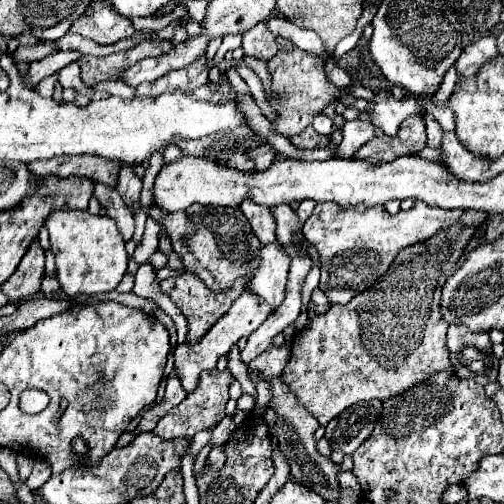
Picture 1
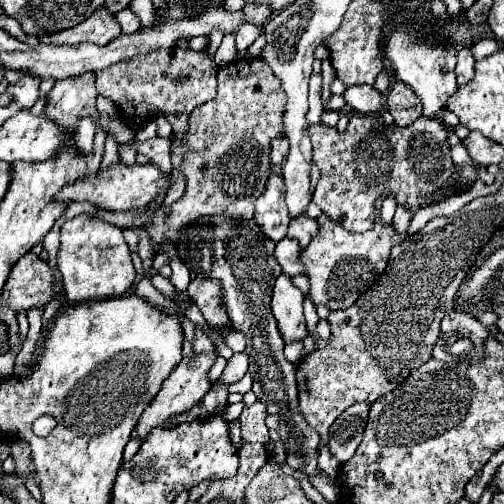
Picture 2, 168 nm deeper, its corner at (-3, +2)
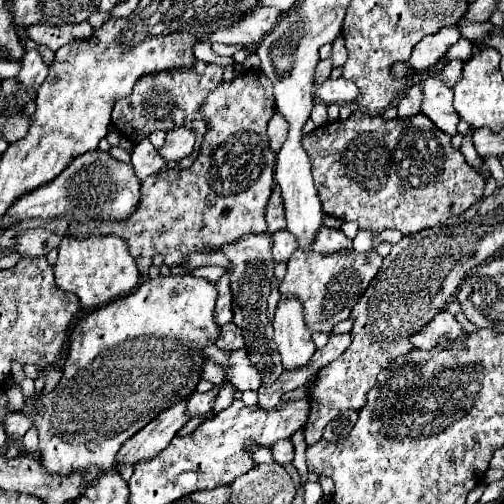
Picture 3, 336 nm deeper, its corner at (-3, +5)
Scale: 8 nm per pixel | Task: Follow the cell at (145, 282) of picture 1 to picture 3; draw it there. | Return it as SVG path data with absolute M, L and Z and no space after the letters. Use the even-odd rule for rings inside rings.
M244 349L228 353L228 367L224 367L228 383L236 385L240 391L258 391L260 377L258 371L252 367Z

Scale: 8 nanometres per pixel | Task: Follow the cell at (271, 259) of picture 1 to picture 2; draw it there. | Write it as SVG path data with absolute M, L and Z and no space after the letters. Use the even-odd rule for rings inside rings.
M282 274L274 284L272 314L278 322L278 330L286 344L302 342L308 336L302 302L304 302L304 294L296 286L292 286L290 276Z

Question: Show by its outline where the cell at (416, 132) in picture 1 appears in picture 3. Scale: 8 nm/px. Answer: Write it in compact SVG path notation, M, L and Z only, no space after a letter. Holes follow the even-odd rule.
M354 111L346 121L328 121L314 129L302 139L302 145L312 159L312 177L322 201L322 211L340 221L356 221L360 229L398 229L410 235L426 227L442 225L450 215L462 213L482 199L484 193L484 177L478 177L464 155L450 145L450 137L422 113L410 119L384 121L380 115Z

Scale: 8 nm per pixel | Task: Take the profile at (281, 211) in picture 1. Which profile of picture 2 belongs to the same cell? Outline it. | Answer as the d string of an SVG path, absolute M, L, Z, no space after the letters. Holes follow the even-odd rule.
M300 216L300 218L290 222L288 236L296 238L300 242L300 248L306 248L310 244L310 240L314 236L318 236L318 222L308 218L308 216Z

